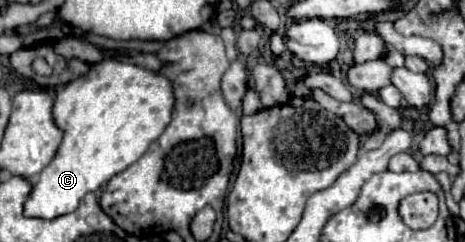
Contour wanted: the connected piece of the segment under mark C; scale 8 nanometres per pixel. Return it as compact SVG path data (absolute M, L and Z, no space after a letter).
M103 59L99 63L93 63L85 75L67 83L55 97L53 115L57 125L65 129L65 137L61 149L57 151L57 157L39 173L35 189L29 195L29 201L25 203L25 215L53 219L77 209L85 193L101 189L109 181L109 177L133 165L151 145L151 141L155 141L165 131L171 121L173 103L173 85L161 73L119 59Z

